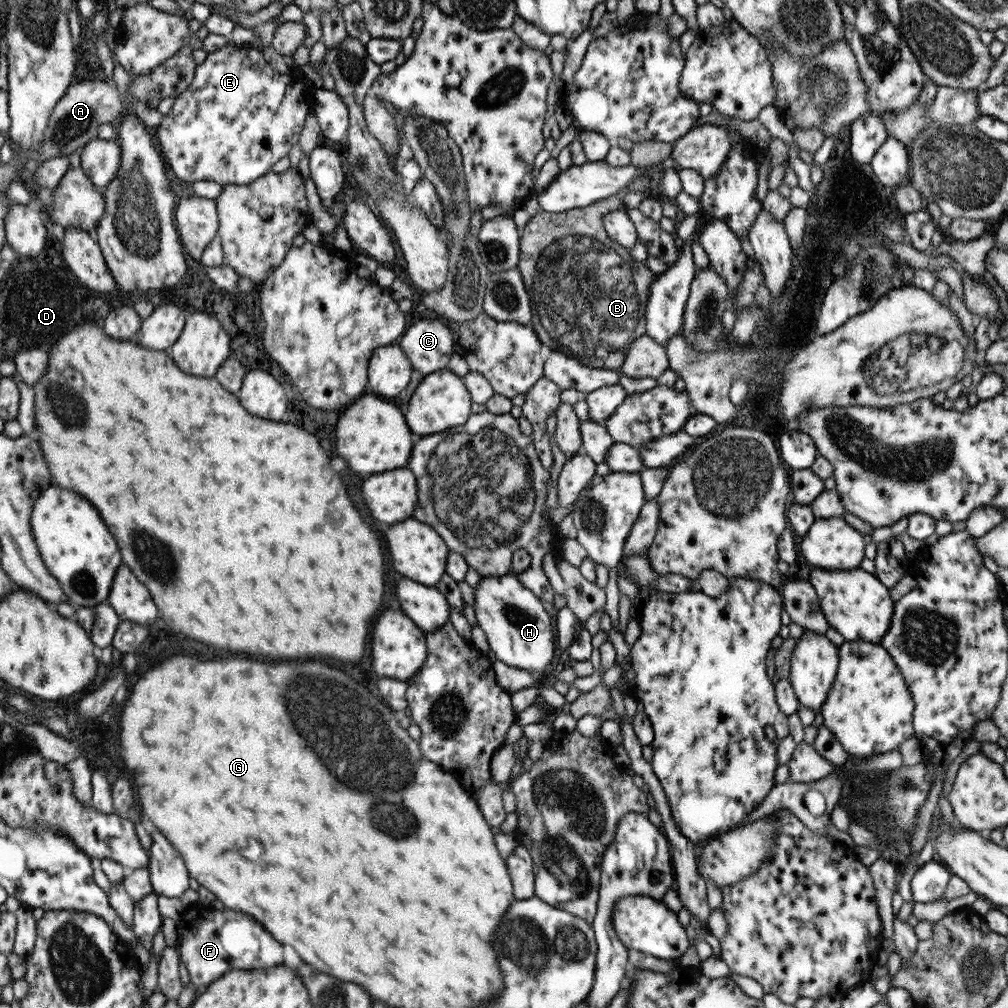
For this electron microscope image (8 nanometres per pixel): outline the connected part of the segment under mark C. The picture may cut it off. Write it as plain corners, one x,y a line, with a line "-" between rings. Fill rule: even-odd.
419,319
411,324
396,342
413,371
423,376
446,368
451,354
457,351
447,325
437,319

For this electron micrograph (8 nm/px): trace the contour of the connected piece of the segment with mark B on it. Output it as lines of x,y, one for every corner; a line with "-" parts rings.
644,141
633,143
630,149
630,163
637,168
634,184
611,196
590,205
572,208
560,213
550,213
540,209
530,217
519,235
519,253
516,269
522,276
524,287
531,304
529,327
541,343
550,350
562,350
582,365
598,369
619,370
623,362
625,349
631,341
645,334
645,307
650,283
655,276
643,262
634,261
628,251
619,246
606,235
602,218
606,212
621,209
622,198
629,192
649,189
649,166
659,165
670,157
671,143

